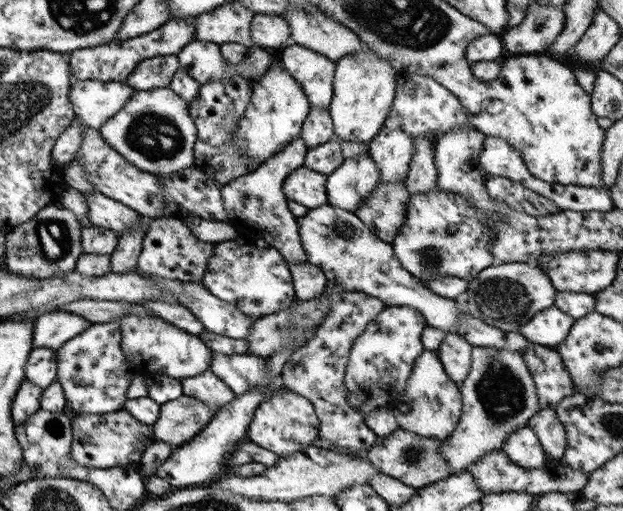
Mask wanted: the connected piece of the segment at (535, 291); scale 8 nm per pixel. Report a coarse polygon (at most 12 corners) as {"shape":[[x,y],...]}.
{"shape":[[493,263],[467,281],[465,308],[516,331],[551,306],[547,275]]}

